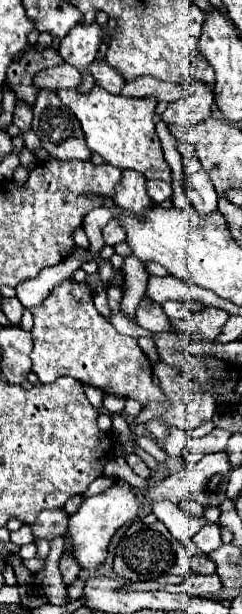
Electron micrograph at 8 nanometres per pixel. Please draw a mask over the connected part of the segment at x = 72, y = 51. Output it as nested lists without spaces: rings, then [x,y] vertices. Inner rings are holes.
[[[95,22],[95,26],[93,24],[77,24],[61,40],[61,46],[59,46],[59,52],[65,58],[65,62],[73,64],[81,72],[85,72],[83,88],[87,88],[87,90],[95,84],[93,78],[87,76],[87,66],[93,62],[99,46],[101,46],[101,34],[103,34],[103,28],[97,22]],[[67,44],[69,44],[69,50],[65,48]]]

